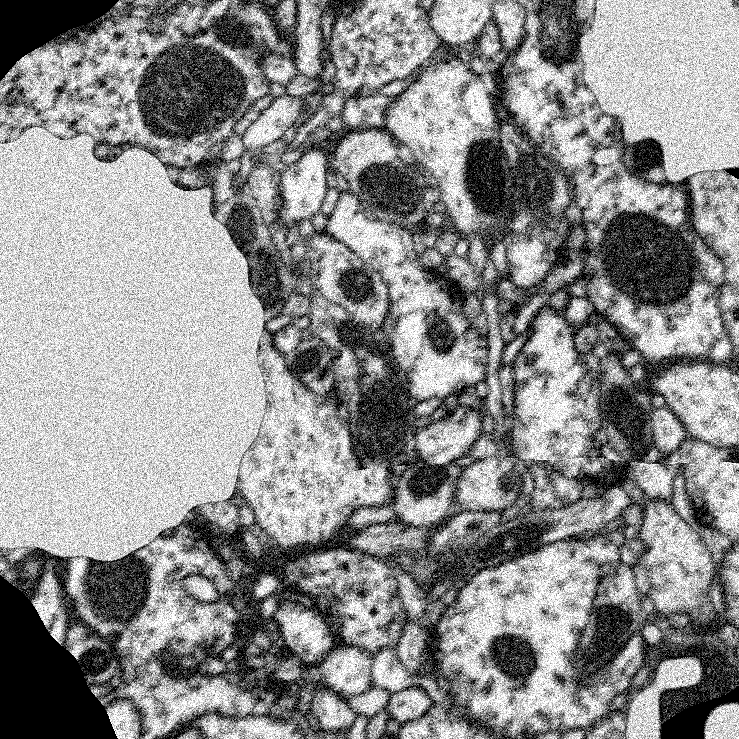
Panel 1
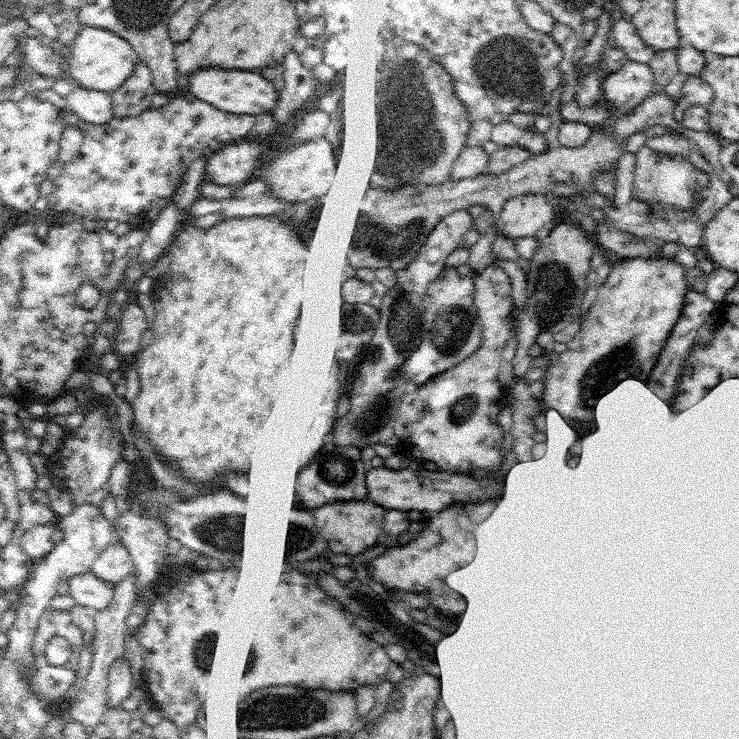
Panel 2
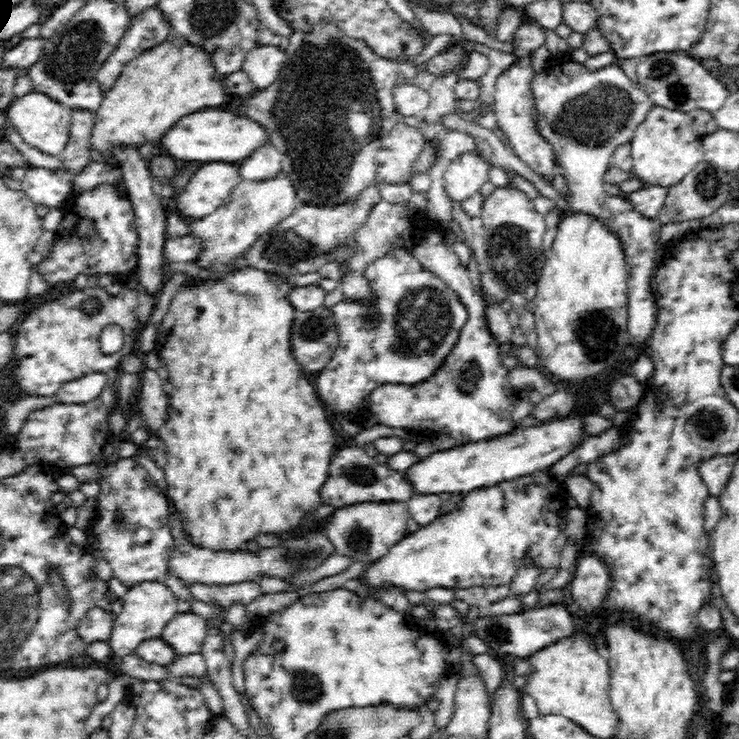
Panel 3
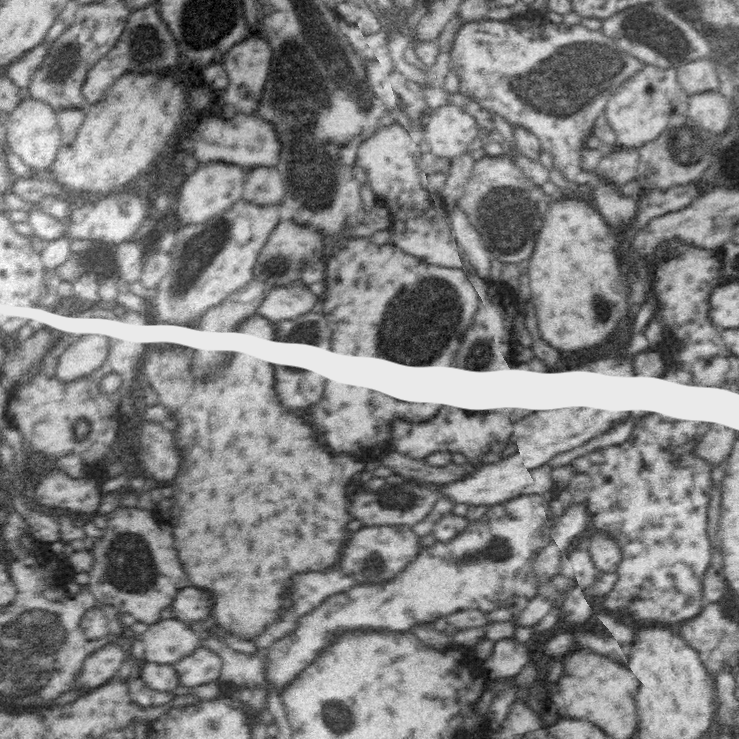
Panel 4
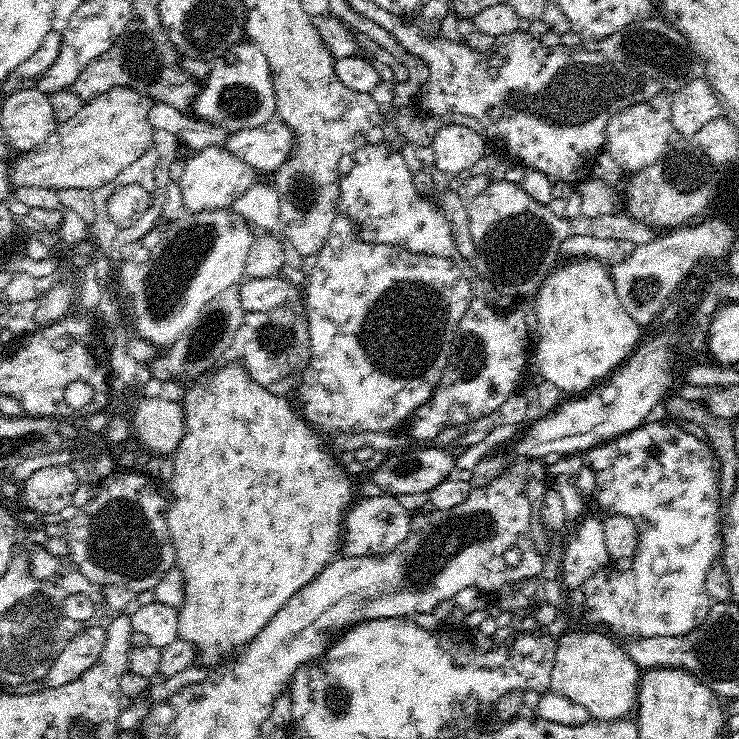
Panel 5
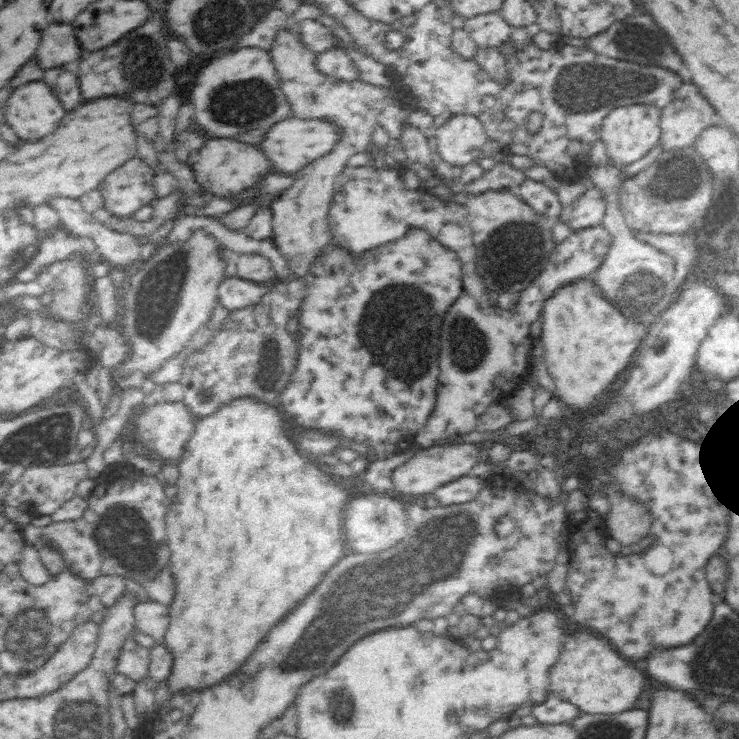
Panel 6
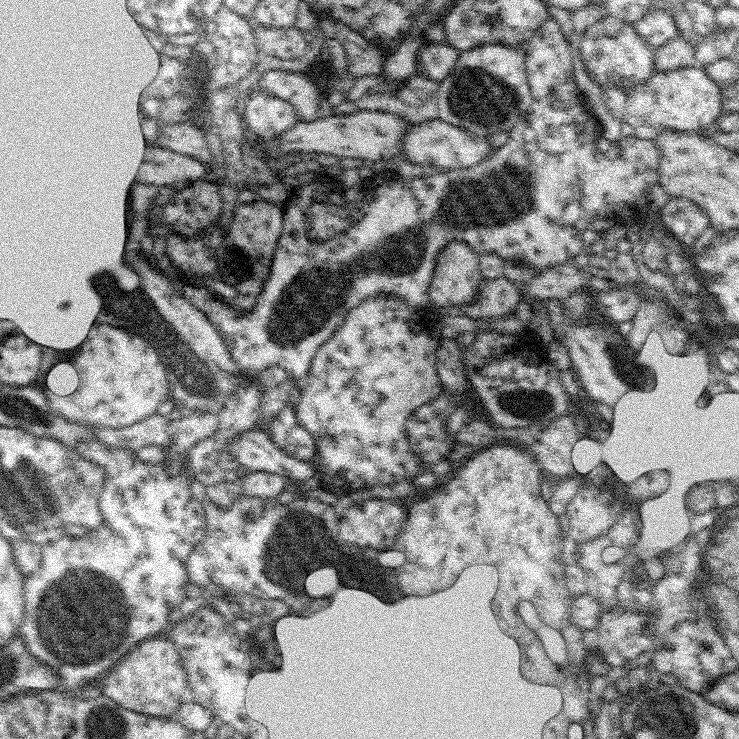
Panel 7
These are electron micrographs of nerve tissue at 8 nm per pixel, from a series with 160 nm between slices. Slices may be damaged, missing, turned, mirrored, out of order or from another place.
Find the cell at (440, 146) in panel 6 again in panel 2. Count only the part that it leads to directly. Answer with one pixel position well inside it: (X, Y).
(522, 217)

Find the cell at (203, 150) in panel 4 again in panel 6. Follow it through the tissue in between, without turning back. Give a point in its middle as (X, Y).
(292, 145)

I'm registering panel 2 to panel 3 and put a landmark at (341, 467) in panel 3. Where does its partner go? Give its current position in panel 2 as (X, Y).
(333, 459)

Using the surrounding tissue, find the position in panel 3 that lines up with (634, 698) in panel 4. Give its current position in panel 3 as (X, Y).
(607, 698)

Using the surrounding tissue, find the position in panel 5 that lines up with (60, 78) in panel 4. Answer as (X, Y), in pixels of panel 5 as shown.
(52, 81)

